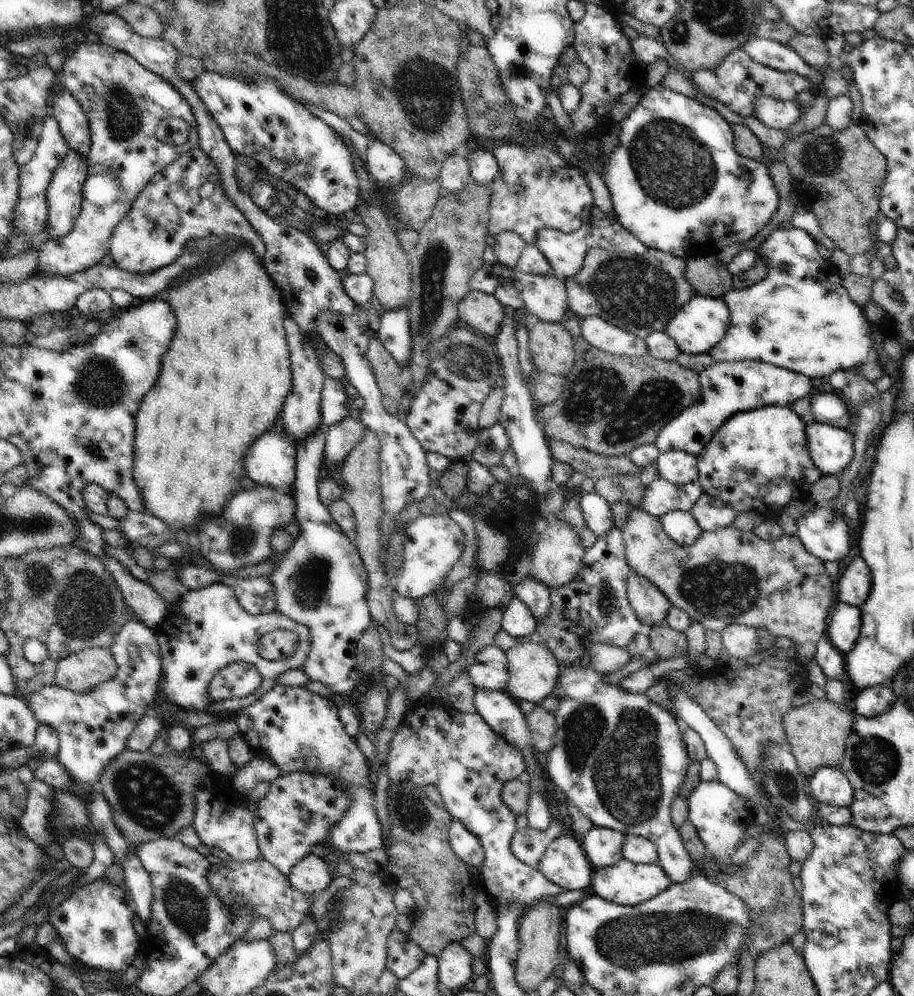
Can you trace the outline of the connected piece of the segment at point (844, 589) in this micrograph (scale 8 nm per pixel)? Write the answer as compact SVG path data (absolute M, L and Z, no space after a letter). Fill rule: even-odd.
M860 556L836 580L836 602L861 608L870 595L872 584L870 568Z

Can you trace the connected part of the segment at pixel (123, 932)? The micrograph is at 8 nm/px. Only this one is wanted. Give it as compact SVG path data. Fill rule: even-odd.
M104 877L82 885L47 915L48 923L56 930L65 950L86 967L112 973L124 973L141 952L132 920L134 908L125 901L130 893L124 884L114 884Z

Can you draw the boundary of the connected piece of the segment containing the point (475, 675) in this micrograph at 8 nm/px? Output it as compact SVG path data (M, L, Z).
M495 643L490 644L476 654L467 672L476 689L505 691L509 680L506 654Z

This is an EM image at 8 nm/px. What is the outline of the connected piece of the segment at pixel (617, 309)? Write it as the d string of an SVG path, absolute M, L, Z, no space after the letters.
M591 249L580 273L564 280L567 308L581 320L595 315L645 340L650 334L665 331L674 316L695 295L685 278L686 264L686 259L655 249L649 249L641 256Z

